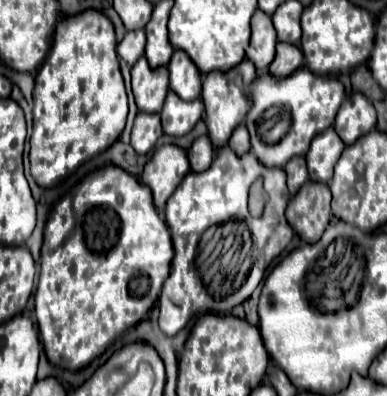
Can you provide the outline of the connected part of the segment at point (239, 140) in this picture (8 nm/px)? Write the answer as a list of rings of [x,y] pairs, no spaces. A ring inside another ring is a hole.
[[[240,124],[240,126],[232,132],[232,138],[230,138],[228,144],[230,144],[230,148],[232,148],[238,156],[250,152],[250,136],[248,136],[248,130],[246,130],[244,124]]]

